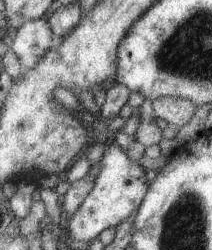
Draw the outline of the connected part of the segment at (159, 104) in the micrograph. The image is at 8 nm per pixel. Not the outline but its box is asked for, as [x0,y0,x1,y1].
[152,96,195,129]

